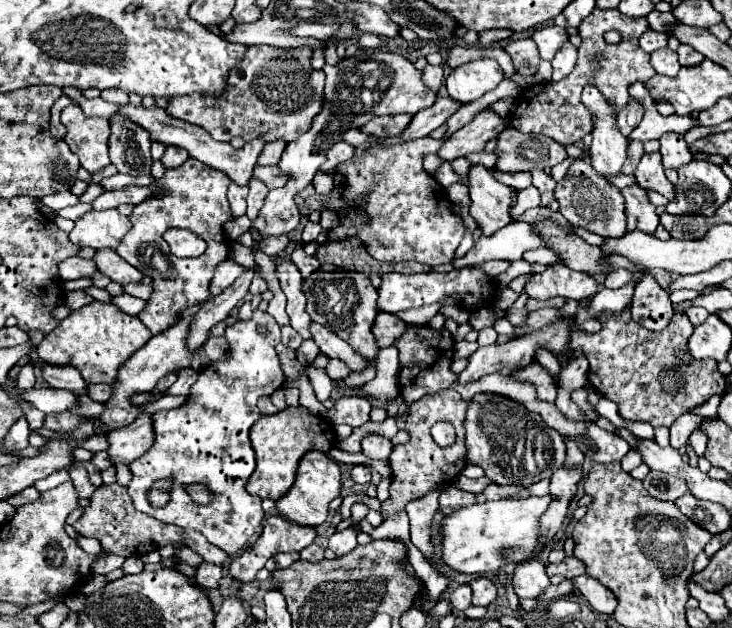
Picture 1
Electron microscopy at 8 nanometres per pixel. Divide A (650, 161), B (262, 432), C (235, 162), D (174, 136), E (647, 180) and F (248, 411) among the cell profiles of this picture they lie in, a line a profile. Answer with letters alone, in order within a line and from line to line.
A E
B
C D
F

